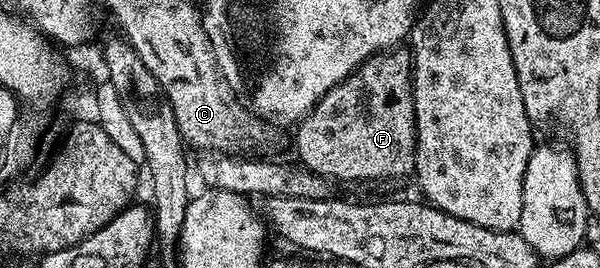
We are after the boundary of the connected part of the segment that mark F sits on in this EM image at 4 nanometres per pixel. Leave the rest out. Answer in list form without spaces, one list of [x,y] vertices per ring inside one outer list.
[[[396,47],[390,51],[384,51],[376,56],[370,57],[366,63],[359,66],[355,72],[350,73],[337,87],[333,87],[322,99],[312,107],[310,113],[298,122],[295,133],[295,149],[299,152],[298,160],[303,168],[316,173],[318,177],[326,177],[335,181],[379,181],[382,177],[403,177],[410,174],[415,167],[415,100],[411,90],[411,71],[413,68],[413,57],[406,48]]]

